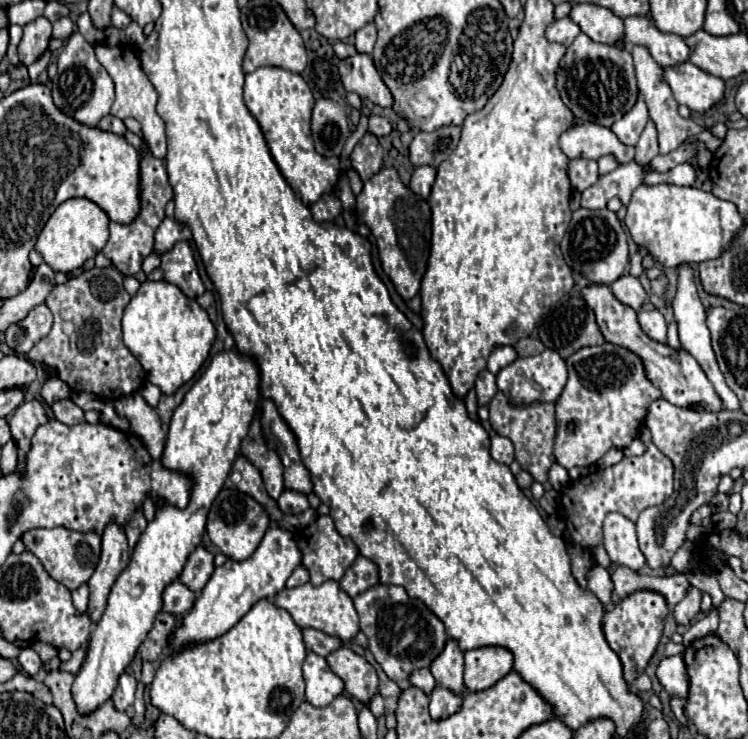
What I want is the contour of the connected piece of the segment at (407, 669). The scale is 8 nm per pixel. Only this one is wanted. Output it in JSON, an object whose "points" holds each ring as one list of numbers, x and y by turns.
{"points":[[376,585,354,597,354,609,360,619,360,631,368,637,368,647,384,673,400,683,410,679,412,671,430,667,448,641,444,623,418,599,410,599,404,587]]}

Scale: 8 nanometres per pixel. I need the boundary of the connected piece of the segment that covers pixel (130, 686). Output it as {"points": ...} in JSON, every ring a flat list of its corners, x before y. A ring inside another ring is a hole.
{"points":[[124,673,118,681,118,687,112,695,112,701,114,701,114,707,118,711,130,711,132,703,134,703,134,693,136,693,136,679,128,673]]}

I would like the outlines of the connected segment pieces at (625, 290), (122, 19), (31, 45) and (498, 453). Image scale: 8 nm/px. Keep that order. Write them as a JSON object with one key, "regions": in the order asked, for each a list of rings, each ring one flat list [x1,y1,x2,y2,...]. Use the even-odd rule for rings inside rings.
{"regions":[[[620,275,620,279,610,285,610,289,620,303,632,307,634,311,640,311,642,303,646,301,646,291,642,289,640,281,632,275]],[[112,9,112,25,116,27,116,29,126,29,128,25,130,25,130,17,124,13,124,11,120,11,120,9]],[[38,17,28,25,24,25,24,35,18,45,18,57,26,67,32,65,48,49,50,35,52,35,52,25,46,17]],[[494,435,494,437,492,437,490,453,492,453,492,459,494,459,494,461,504,463,504,465,510,465,510,463,514,461,514,445,512,445,512,441,506,439,506,437]]]}

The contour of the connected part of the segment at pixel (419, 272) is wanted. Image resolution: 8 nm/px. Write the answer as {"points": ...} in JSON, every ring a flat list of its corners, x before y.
{"points":[[382,167,372,179,364,181,362,191,356,195,356,213,362,223,366,223,372,231,372,235,378,241,380,261,384,267,384,273,392,279,396,291,402,295,402,299,412,299,420,291,420,281,426,271,426,261,430,255,430,205,426,199,420,199,416,193,412,193,398,177,398,171,394,167]]}

